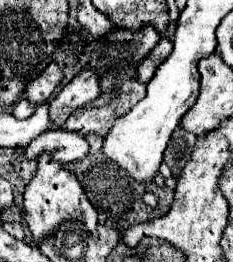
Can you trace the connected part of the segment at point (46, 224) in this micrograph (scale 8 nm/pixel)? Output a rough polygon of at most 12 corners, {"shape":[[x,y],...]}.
{"shape":[[42,154],[24,190],[38,246],[66,220],[98,236],[94,206],[62,164]]}

